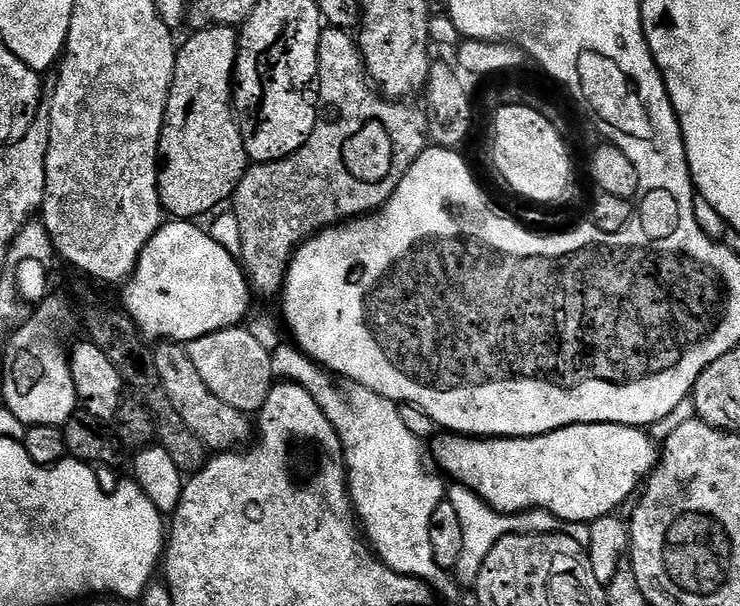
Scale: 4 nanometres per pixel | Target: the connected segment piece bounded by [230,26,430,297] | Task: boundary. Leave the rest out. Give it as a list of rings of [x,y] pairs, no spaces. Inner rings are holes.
[[[325,27],[324,32],[320,36],[318,42],[318,62],[320,63],[320,74],[318,77],[318,104],[322,109],[322,118],[317,119],[314,130],[310,134],[310,138],[301,148],[294,153],[293,156],[287,156],[284,160],[278,162],[270,162],[269,164],[252,164],[242,178],[242,182],[238,182],[236,192],[232,195],[230,201],[231,211],[238,218],[239,229],[241,230],[242,252],[240,260],[242,267],[250,281],[251,287],[257,293],[260,292],[264,296],[281,295],[284,287],[284,277],[288,274],[288,264],[292,260],[297,248],[304,241],[316,235],[318,232],[324,231],[326,228],[342,224],[350,220],[357,219],[361,216],[369,215],[381,208],[384,203],[389,200],[396,192],[398,182],[402,182],[402,178],[410,170],[410,166],[421,154],[424,149],[429,147],[430,139],[428,135],[427,118],[423,107],[415,108],[412,102],[393,102],[385,98],[368,79],[368,69],[364,66],[364,56],[360,53],[360,45],[354,39],[351,31],[342,28]]]

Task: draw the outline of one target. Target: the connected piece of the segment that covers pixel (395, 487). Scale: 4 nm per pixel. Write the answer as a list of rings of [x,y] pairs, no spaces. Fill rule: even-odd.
[[[281,342],[272,351],[272,375],[289,384],[302,386],[302,390],[306,390],[310,398],[318,402],[322,414],[330,418],[330,426],[334,426],[344,447],[344,465],[348,467],[348,493],[352,495],[352,506],[356,509],[363,535],[379,560],[398,574],[417,576],[433,586],[439,585],[442,569],[434,562],[434,550],[430,550],[430,514],[434,514],[434,510],[438,510],[438,506],[446,498],[454,506],[454,510],[458,510],[458,519],[462,522],[462,554],[456,563],[454,575],[468,586],[475,585],[478,570],[482,570],[482,562],[486,562],[486,554],[490,554],[490,550],[494,550],[494,546],[498,546],[502,538],[517,532],[517,517],[511,512],[497,512],[465,484],[453,483],[452,489],[444,492],[445,481],[435,471],[428,472],[429,461],[426,459],[425,445],[410,431],[406,422],[402,422],[400,405],[395,400],[387,400],[382,394],[361,384],[344,382],[339,388],[335,384],[337,381],[327,371],[292,342]]]

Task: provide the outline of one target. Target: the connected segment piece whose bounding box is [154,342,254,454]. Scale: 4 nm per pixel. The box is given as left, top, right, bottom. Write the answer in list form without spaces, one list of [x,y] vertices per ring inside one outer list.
[[[160,342],[155,345],[154,355],[156,379],[166,390],[166,395],[170,397],[174,410],[178,410],[182,422],[186,422],[186,426],[190,426],[190,430],[198,434],[205,448],[216,454],[231,452],[247,445],[253,439],[253,421],[251,424],[248,421],[251,419],[245,413],[234,410],[234,406],[222,402],[222,398],[218,398],[210,391],[210,386],[206,386],[206,382],[202,382],[202,378],[198,375],[194,362],[190,362],[190,354],[185,345]]]

